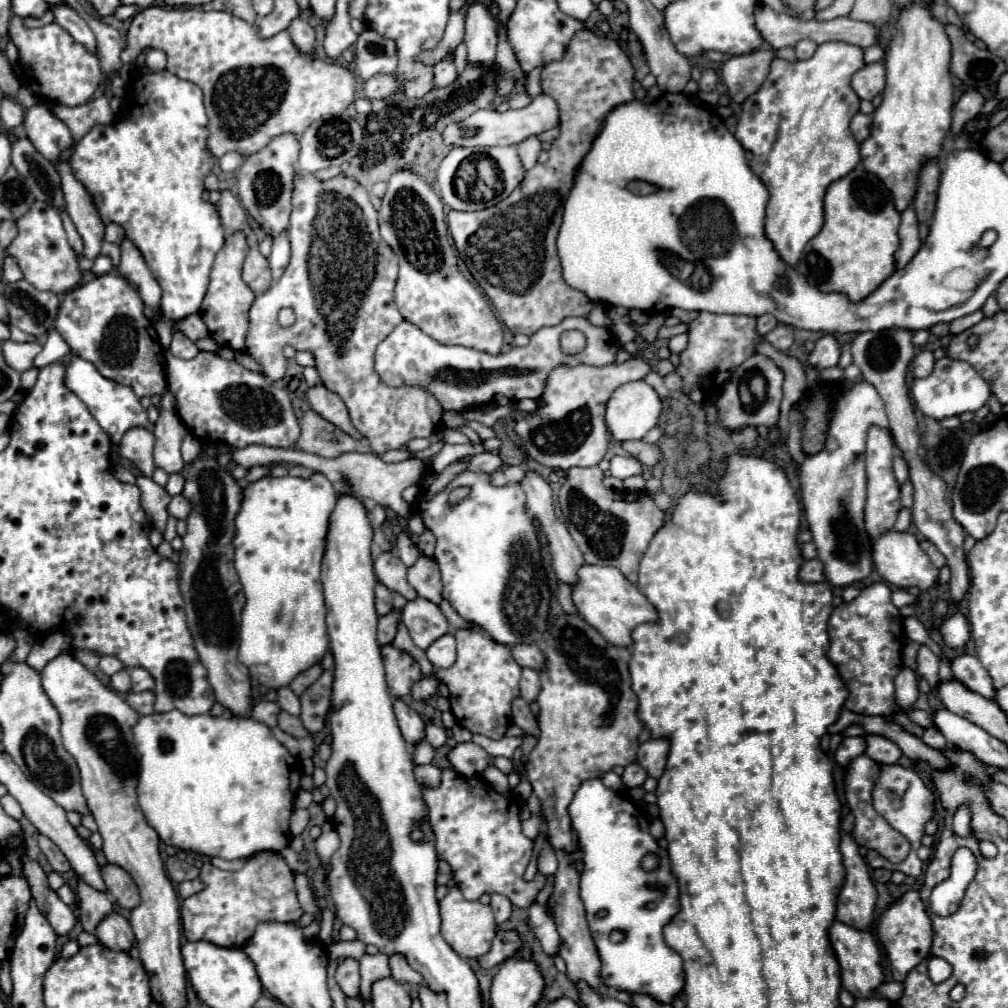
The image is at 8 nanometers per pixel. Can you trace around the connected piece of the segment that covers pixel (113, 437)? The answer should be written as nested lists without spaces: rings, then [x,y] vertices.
[[[78,355],[72,357],[72,363],[66,371],[66,385],[68,389],[72,389],[84,403],[86,407],[90,409],[90,413],[94,415],[94,419],[98,421],[98,425],[108,433],[110,437],[110,443],[112,443],[112,453],[118,457],[118,443],[122,439],[122,435],[132,429],[132,427],[150,427],[150,421],[148,421],[148,415],[146,411],[142,409],[138,397],[134,395],[134,391],[130,387],[124,387],[124,385],[118,385],[118,383],[112,383],[110,379],[104,379],[96,367],[92,367],[92,363],[80,359]]]

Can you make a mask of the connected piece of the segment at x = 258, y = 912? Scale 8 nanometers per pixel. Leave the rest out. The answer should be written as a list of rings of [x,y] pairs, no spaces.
[[[262,851],[248,859],[248,863],[240,871],[220,871],[212,867],[210,863],[204,863],[200,871],[200,879],[206,883],[206,889],[184,899],[182,901],[182,927],[188,941],[210,941],[218,947],[234,947],[240,949],[248,943],[248,939],[254,935],[254,929],[262,921],[278,921],[278,923],[296,923],[302,917],[302,907],[296,897],[294,889],[294,873],[284,861],[280,853],[274,851]]]

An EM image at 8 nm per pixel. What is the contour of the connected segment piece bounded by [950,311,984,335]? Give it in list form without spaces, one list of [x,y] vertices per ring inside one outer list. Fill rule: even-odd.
[[[974,311],[974,313],[970,313],[970,315],[964,315],[964,317],[960,317],[960,319],[956,319],[956,321],[950,323],[950,333],[952,333],[952,335],[958,335],[958,333],[974,327],[982,317],[984,317],[982,311]]]

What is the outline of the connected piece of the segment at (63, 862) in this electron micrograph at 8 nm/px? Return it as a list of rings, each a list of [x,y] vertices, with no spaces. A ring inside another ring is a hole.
[[[40,835],[40,839],[38,839],[38,845],[40,845],[40,849],[42,849],[42,853],[46,855],[46,859],[48,859],[48,863],[52,865],[52,869],[56,871],[56,873],[66,873],[66,871],[70,871],[72,867],[70,867],[70,863],[68,863],[68,859],[64,857],[64,853],[48,839],[48,837],[44,837],[44,835]]]

